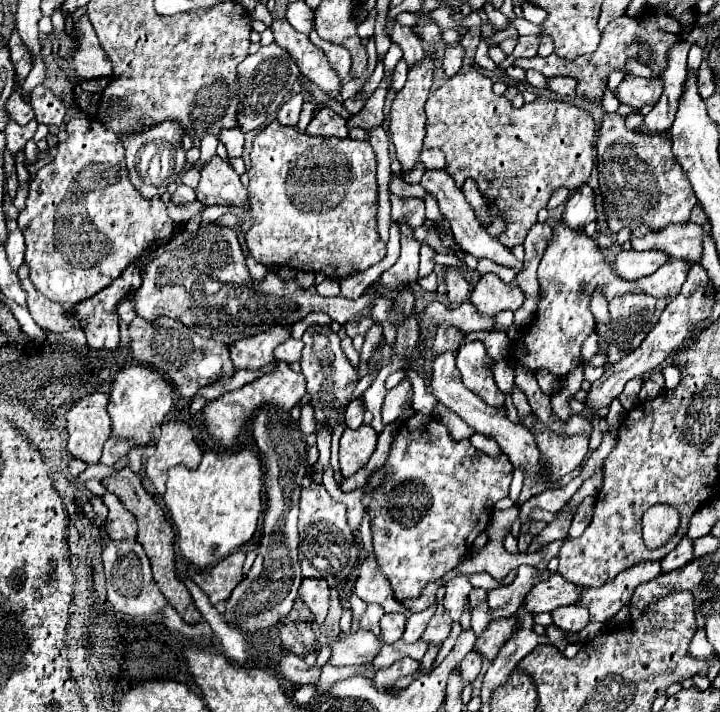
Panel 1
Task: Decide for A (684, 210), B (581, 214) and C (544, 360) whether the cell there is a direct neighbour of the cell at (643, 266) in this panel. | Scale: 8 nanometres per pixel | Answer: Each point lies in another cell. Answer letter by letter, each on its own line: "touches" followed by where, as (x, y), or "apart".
A: apart
B: apart
C: touches (636, 279)

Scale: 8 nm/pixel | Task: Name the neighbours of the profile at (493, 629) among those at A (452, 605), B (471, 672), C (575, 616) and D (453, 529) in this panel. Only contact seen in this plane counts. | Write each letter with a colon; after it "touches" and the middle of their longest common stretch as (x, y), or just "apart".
A: apart
B: touches (478, 653)
C: apart
D: apart

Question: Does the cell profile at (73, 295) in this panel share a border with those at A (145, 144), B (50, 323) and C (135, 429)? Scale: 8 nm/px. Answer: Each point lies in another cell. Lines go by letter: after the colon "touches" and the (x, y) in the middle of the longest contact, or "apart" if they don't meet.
A: touches (128, 172)
B: touches (40, 291)
C: apart

